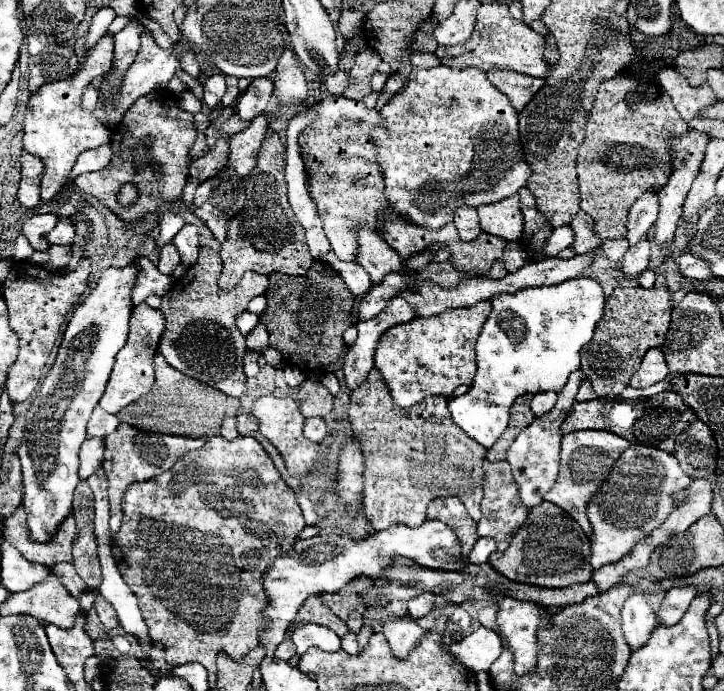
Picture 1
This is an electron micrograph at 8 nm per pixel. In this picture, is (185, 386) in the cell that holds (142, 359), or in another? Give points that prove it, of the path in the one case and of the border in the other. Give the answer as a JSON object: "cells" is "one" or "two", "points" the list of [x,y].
{"cells":"two","points":[[116,414],[131,403],[136,403],[143,395],[151,391],[156,379],[154,358],[158,352]]}

